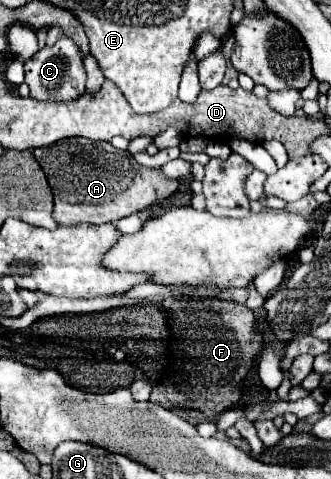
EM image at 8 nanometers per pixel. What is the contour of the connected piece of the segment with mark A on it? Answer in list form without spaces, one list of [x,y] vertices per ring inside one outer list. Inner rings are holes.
[[[74,137],[34,149],[32,153],[54,193],[54,221],[58,225],[114,223],[170,197],[178,189],[178,181],[162,175],[162,169],[138,165],[128,151],[120,151],[108,141]]]

